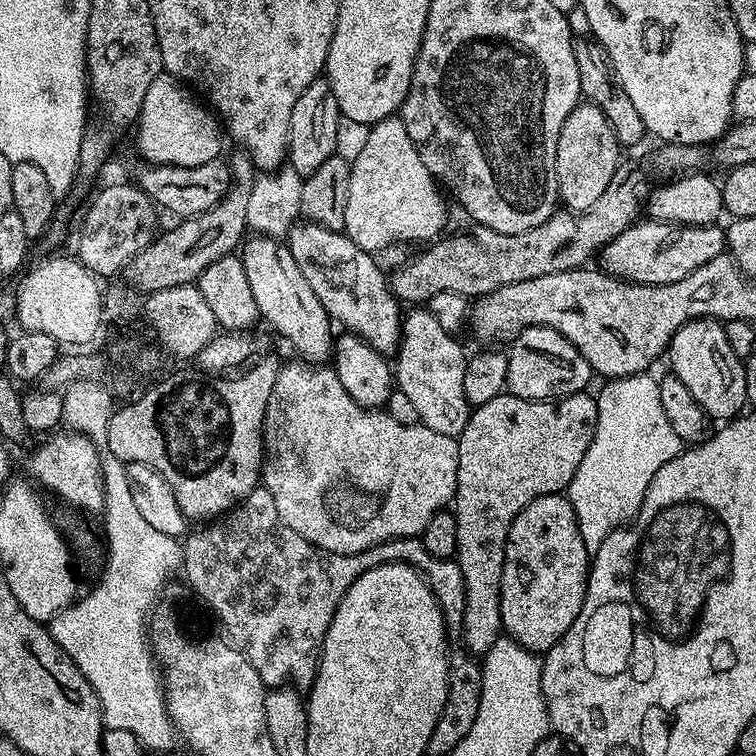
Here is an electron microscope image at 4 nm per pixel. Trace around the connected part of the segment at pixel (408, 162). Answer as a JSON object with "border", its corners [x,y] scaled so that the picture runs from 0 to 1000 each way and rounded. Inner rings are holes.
{"border":[[[526,151],[512,153],[489,167],[483,194],[463,216],[463,257],[458,257],[458,294],[452,306],[470,323],[479,325],[479,331],[503,336],[507,328],[513,328],[528,317],[571,320],[589,306],[586,302],[593,291],[593,280],[587,276],[586,262],[582,261],[583,250],[569,225],[563,224],[563,217],[558,214],[557,205],[544,188],[536,163]]]}

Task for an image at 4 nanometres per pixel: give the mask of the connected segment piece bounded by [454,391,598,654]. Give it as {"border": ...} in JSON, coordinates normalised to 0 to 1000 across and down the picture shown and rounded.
{"border":[[[776,517],[742,529],[697,529],[676,521],[648,526],[648,532],[631,534],[623,541],[616,563],[606,578],[606,638],[601,657],[601,676],[606,690],[606,728],[601,739],[611,754],[616,770],[616,812],[614,813],[615,858],[624,865],[647,862],[659,849],[667,829],[661,806],[664,780],[664,749],[669,712],[680,685],[701,664],[714,656],[733,656],[745,652],[759,632],[775,595],[788,573],[791,537],[788,524]]]}

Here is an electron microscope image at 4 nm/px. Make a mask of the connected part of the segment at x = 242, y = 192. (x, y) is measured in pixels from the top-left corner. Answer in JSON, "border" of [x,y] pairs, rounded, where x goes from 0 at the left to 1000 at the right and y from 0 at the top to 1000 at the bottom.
{"border":[[[312,198],[307,208],[300,208],[299,216],[302,228],[307,231],[307,242],[299,258],[278,278],[239,290],[224,307],[213,306],[201,323],[193,325],[193,331],[188,331],[175,343],[175,348],[167,356],[167,365],[176,370],[173,374],[181,382],[188,381],[189,388],[197,389],[220,384],[225,378],[263,372],[267,357],[272,357],[278,347],[288,347],[288,341],[308,337],[319,327],[329,306],[325,270],[341,224],[321,198]]]}

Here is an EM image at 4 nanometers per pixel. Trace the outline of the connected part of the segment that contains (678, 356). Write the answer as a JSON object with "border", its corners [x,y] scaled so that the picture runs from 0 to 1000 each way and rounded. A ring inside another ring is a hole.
{"border":[[[933,421],[907,426],[884,454],[881,476],[889,480],[888,496],[907,509],[907,516],[918,521],[923,537],[929,537],[943,557],[963,558],[985,544],[989,528],[984,478],[971,468],[966,452],[960,452],[960,437],[954,425]]]}

